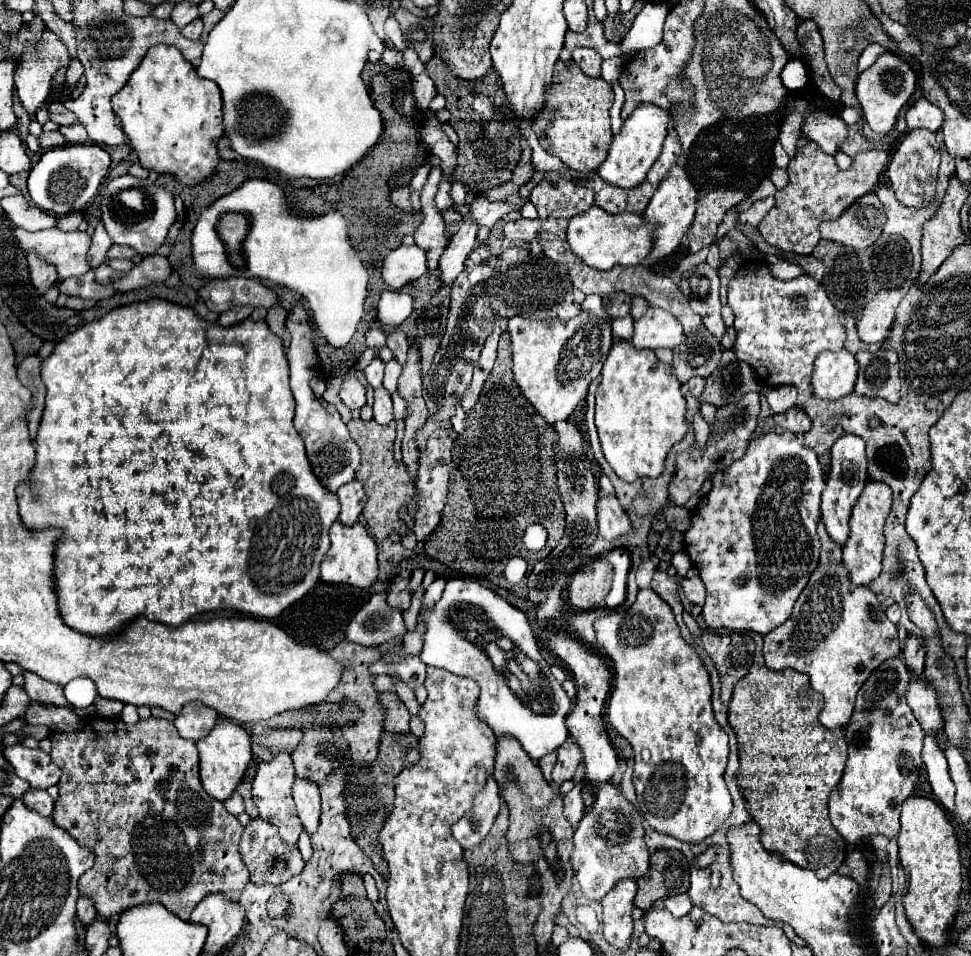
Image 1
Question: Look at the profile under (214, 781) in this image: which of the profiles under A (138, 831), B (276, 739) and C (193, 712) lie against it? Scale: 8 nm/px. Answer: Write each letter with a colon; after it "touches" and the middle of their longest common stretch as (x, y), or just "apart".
A: touches (199, 777)
B: touches (250, 748)
C: touches (209, 731)

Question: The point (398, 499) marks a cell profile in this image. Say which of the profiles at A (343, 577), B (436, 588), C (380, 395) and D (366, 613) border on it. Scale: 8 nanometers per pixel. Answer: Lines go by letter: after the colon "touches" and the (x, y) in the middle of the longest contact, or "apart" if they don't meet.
A: touches (372, 535)
B: apart
C: touches (381, 423)
D: apart

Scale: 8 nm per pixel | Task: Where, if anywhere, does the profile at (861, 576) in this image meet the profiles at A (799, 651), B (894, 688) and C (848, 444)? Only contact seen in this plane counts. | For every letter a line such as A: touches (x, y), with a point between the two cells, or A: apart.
A: touches (850, 578)
B: apart
C: touches (850, 512)

